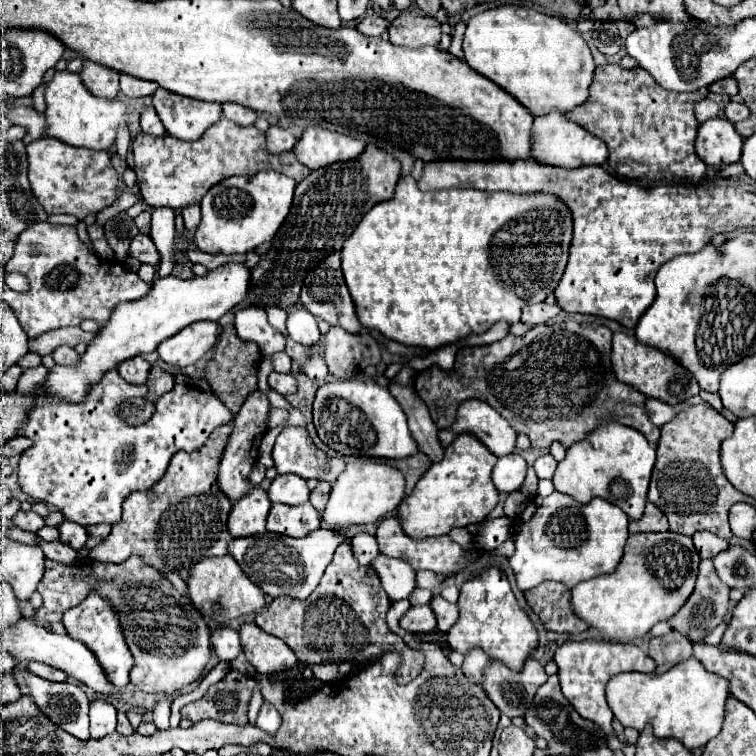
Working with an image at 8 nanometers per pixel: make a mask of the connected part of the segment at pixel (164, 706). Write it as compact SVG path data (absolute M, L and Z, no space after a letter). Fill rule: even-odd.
M177 694L173 696L167 696L165 700L161 700L155 710L153 710L153 722L159 730L169 730L169 706L171 706L171 698L175 698Z

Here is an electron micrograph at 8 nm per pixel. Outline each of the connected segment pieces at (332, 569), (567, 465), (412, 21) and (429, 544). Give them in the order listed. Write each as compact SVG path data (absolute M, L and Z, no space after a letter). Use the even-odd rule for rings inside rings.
M343 542L335 550L333 562L327 566L319 586L307 600L297 600L289 596L279 596L271 602L269 610L261 610L255 618L255 624L281 638L299 658L309 666L313 664L337 664L337 662L353 662L363 664L367 660L379 658L387 650L399 650L402 664L397 670L397 682L409 682L417 672L422 670L424 656L421 652L405 648L405 642L399 634L391 632L385 614L391 608L391 600L387 598L379 576L373 566L357 564L351 544Z
M607 414L599 422L599 426L589 436L585 436L585 440L579 440L567 448L565 458L558 463L555 470L553 484L555 490L569 496L573 494L573 498L583 504L589 502L593 496L601 496L613 504L619 504L631 520L639 520L647 504L647 488L653 466L655 466L655 448L651 448L647 438L639 430L619 424L617 420L613 420L613 416ZM619 478L631 484L631 496L627 496L623 502L621 498L609 496L609 484Z
M403 12L389 24L389 42L405 48L437 46L441 38L441 24L431 16L419 16L415 12Z
M389 516L385 518L379 528L377 528L377 542L379 542L379 550L385 556L391 558L399 558L405 560L413 566L413 570L431 570L441 578L447 578L451 574L457 572L457 564L463 560L463 548L453 542L449 536L437 536L437 538L411 538L403 532L401 528L401 520L397 516Z

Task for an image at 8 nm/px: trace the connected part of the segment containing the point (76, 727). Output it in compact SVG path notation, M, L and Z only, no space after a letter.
M15 660L15 666L21 670L21 674L27 680L29 686L29 696L33 700L33 704L57 726L61 726L65 732L73 734L79 740L87 740L89 738L89 698L83 692L83 688L79 684L71 684L71 682L49 682L43 680L35 674L31 674L19 660Z

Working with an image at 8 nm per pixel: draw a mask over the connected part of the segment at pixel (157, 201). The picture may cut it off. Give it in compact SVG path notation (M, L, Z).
M221 118L213 124L197 142L181 142L169 134L163 138L151 138L147 134L139 134L133 140L133 156L135 156L135 174L139 182L141 198L155 208L185 208L191 204L199 204L203 194L221 180L231 176L255 176L261 170L277 170L285 176L301 182L309 176L309 168L305 168L293 152L285 152L281 156L271 156L265 148L265 134L255 126L241 128L231 120Z

